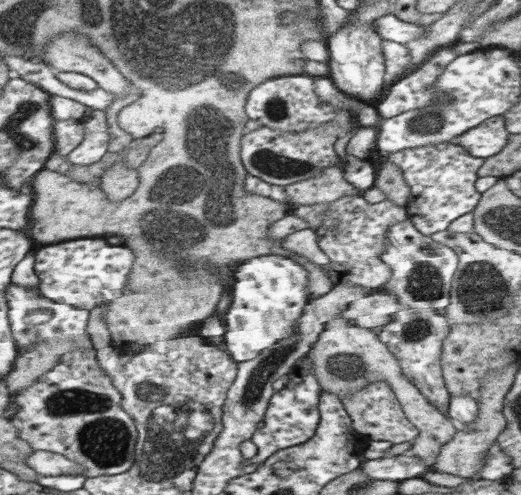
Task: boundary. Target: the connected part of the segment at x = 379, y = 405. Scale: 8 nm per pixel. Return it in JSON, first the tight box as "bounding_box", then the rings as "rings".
{"bounding_box":[343,383,419,445],"rings":[[[373,383],[369,387],[365,387],[365,391],[357,391],[357,393],[349,395],[345,399],[343,407],[349,413],[357,435],[367,437],[367,441],[389,441],[395,445],[395,443],[403,443],[403,441],[413,441],[419,435],[417,427],[405,417],[401,403],[391,393],[387,383]]]}

